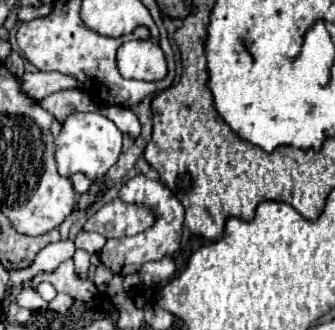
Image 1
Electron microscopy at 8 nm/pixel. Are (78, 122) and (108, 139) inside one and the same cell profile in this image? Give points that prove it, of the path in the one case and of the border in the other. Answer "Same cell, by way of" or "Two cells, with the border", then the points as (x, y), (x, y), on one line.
Same cell, by way of (87, 133)

